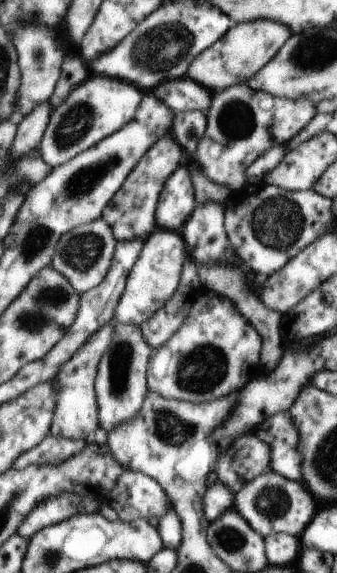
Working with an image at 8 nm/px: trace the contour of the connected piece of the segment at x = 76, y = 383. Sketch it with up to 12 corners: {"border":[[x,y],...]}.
{"border":[[105,325],[56,376],[50,434],[91,440],[96,378],[113,337]]}

